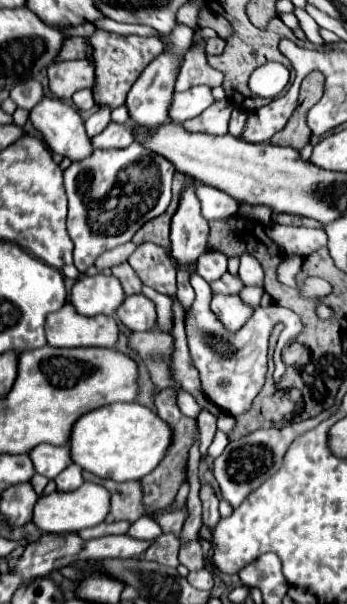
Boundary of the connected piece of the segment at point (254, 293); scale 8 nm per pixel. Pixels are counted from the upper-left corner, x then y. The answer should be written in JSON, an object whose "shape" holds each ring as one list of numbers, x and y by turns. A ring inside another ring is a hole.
{"shape":[[246,286,246,288,242,288,242,290,240,290,240,298,242,298,244,302,248,302,248,304,252,304,252,306,256,306,256,308,258,308,262,292,264,292,264,288,262,288,262,286]]}

